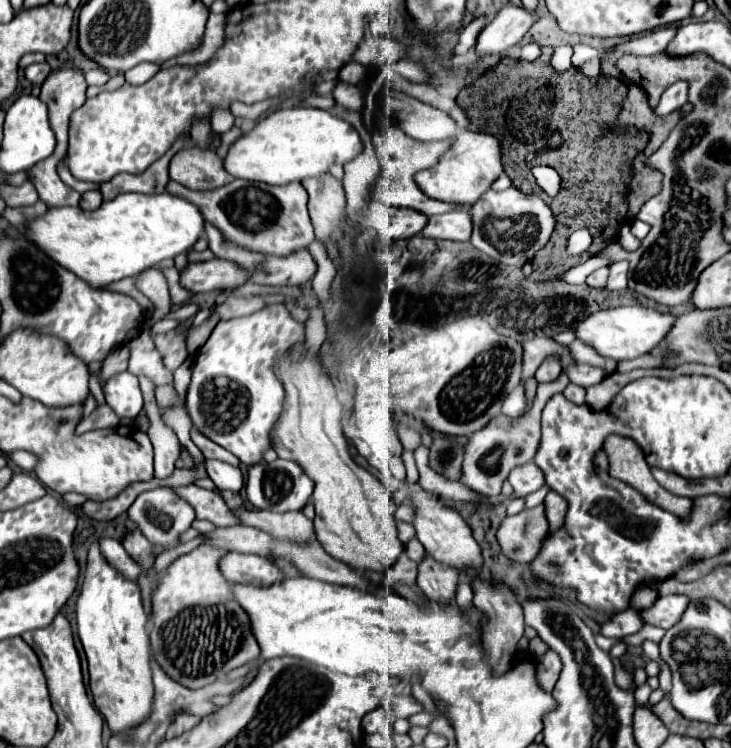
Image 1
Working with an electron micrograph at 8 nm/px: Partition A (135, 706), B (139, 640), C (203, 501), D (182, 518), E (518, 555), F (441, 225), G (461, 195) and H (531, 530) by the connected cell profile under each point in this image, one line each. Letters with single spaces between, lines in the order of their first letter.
A B
C
D
E H
F
G

